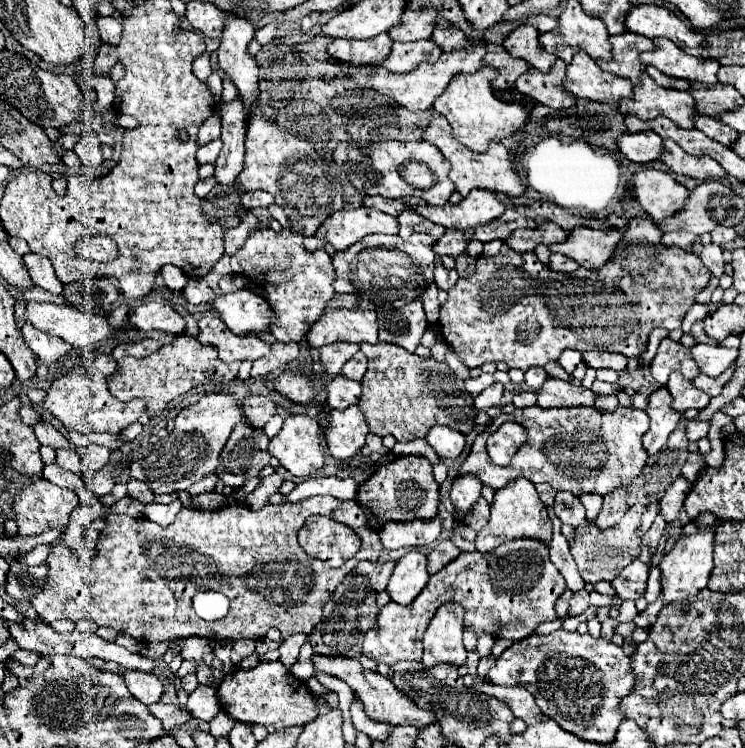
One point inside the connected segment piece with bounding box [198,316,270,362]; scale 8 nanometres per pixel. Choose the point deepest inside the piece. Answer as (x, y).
(230, 347)

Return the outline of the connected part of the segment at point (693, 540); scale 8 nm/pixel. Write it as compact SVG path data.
M704 528L700 534L680 538L676 546L660 560L658 568L662 574L662 594L664 594L664 604L680 602L684 612L688 612L690 604L696 600L698 592L706 588L712 572L712 546L714 546L714 532Z

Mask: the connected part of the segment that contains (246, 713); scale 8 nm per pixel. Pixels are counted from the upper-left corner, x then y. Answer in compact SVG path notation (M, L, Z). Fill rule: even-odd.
M262 662L252 670L238 668L232 674L226 674L218 686L218 700L222 710L234 720L244 724L262 724L268 732L290 726L304 726L330 710L328 704L316 704L314 694L306 682L298 680L280 662Z

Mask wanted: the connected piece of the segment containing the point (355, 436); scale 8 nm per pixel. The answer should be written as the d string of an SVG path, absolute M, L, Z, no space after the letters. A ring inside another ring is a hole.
M358 406L328 412L326 442L336 460L352 458L366 444L368 432L368 424Z

